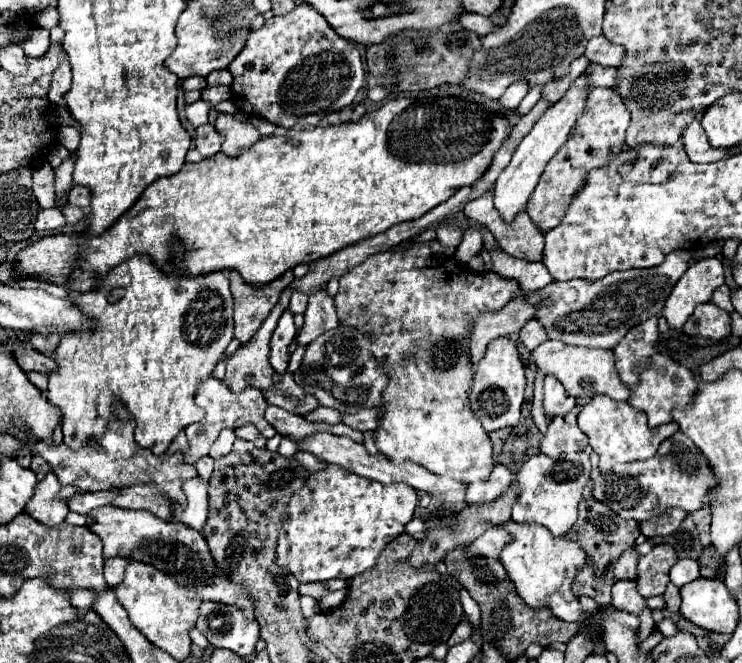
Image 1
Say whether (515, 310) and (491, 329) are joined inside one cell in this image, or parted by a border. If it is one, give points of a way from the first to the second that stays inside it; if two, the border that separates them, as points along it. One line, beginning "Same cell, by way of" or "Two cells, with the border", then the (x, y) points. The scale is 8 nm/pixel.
Same cell, by way of (506, 326)

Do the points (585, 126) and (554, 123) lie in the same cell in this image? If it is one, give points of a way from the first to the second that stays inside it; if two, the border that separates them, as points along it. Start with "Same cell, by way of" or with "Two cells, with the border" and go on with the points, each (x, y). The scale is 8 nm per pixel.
Two cells, with the border (530, 199), (549, 160), (555, 156), (559, 148), (567, 141), (571, 128), (575, 125), (577, 118), (584, 112), (591, 88)

